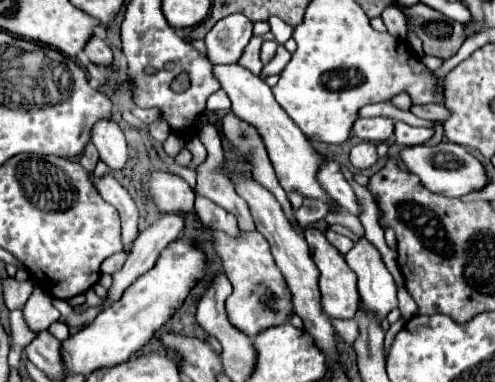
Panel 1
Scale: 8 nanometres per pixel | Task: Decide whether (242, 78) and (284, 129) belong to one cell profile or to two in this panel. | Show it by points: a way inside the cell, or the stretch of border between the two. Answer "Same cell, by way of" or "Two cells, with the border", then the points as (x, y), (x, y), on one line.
Same cell, by way of (264, 107)

